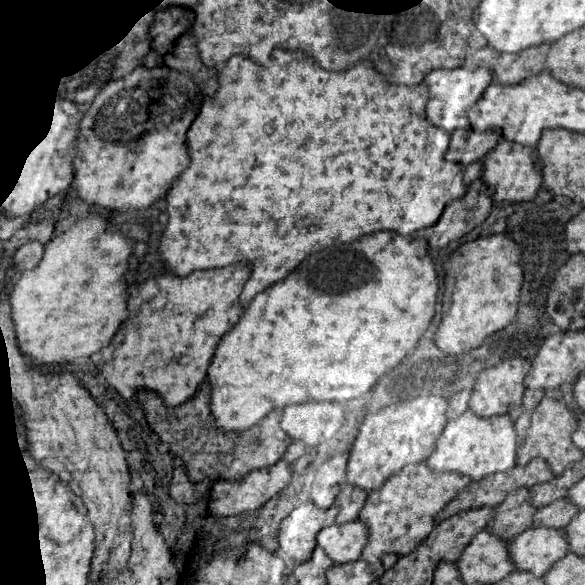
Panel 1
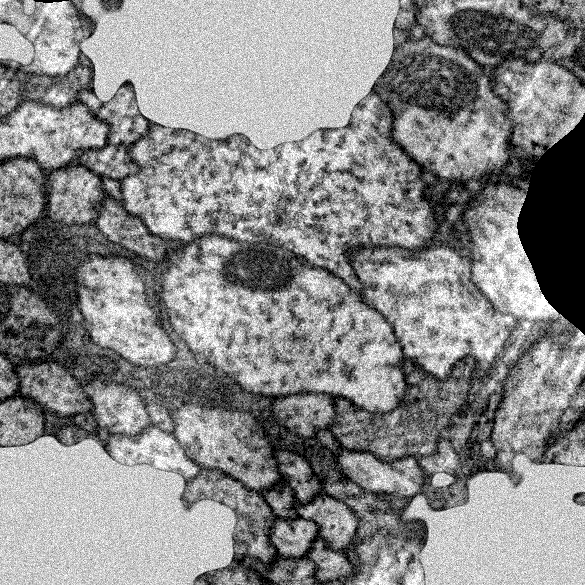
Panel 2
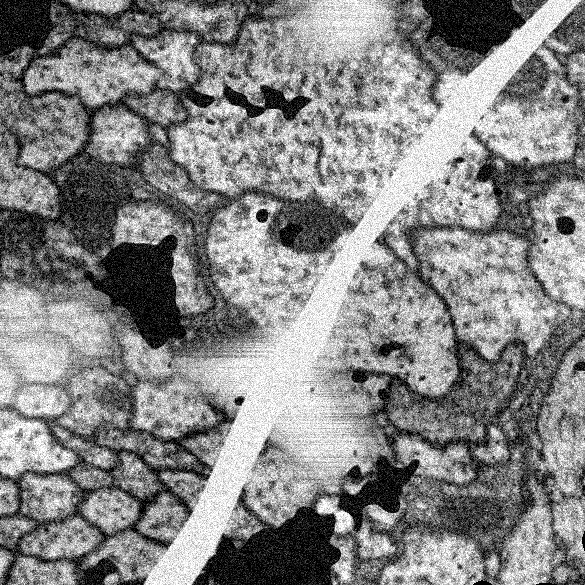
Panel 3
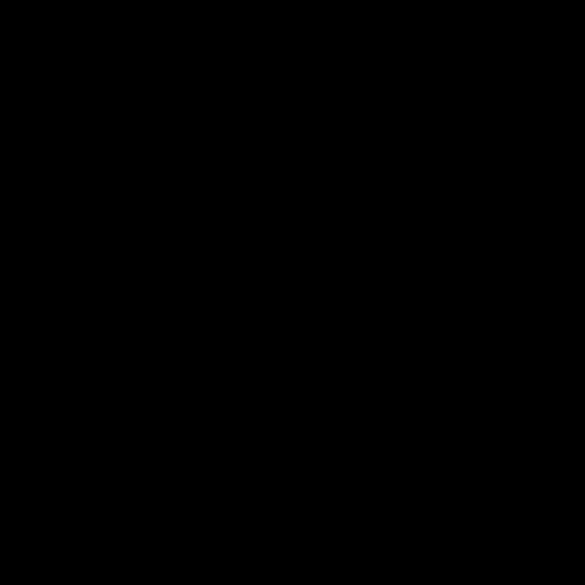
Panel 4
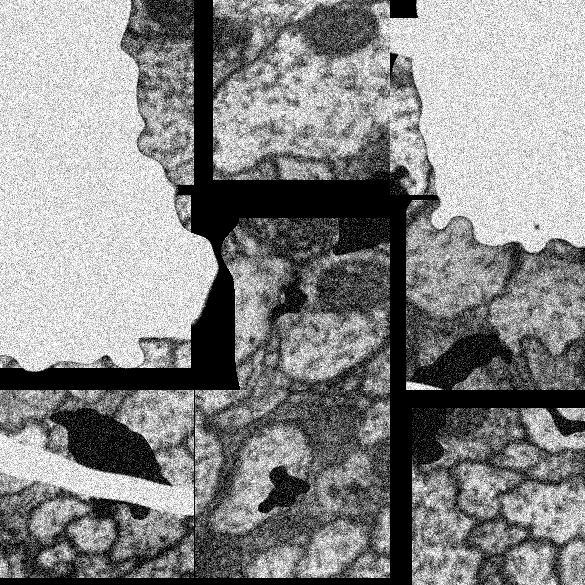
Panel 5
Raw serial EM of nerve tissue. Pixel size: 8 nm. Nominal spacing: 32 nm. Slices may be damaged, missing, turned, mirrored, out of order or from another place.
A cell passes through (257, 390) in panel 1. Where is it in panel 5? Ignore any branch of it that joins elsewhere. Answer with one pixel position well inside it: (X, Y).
(320, 89)

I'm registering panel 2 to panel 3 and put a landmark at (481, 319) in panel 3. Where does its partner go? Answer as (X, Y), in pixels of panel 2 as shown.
(430, 336)

